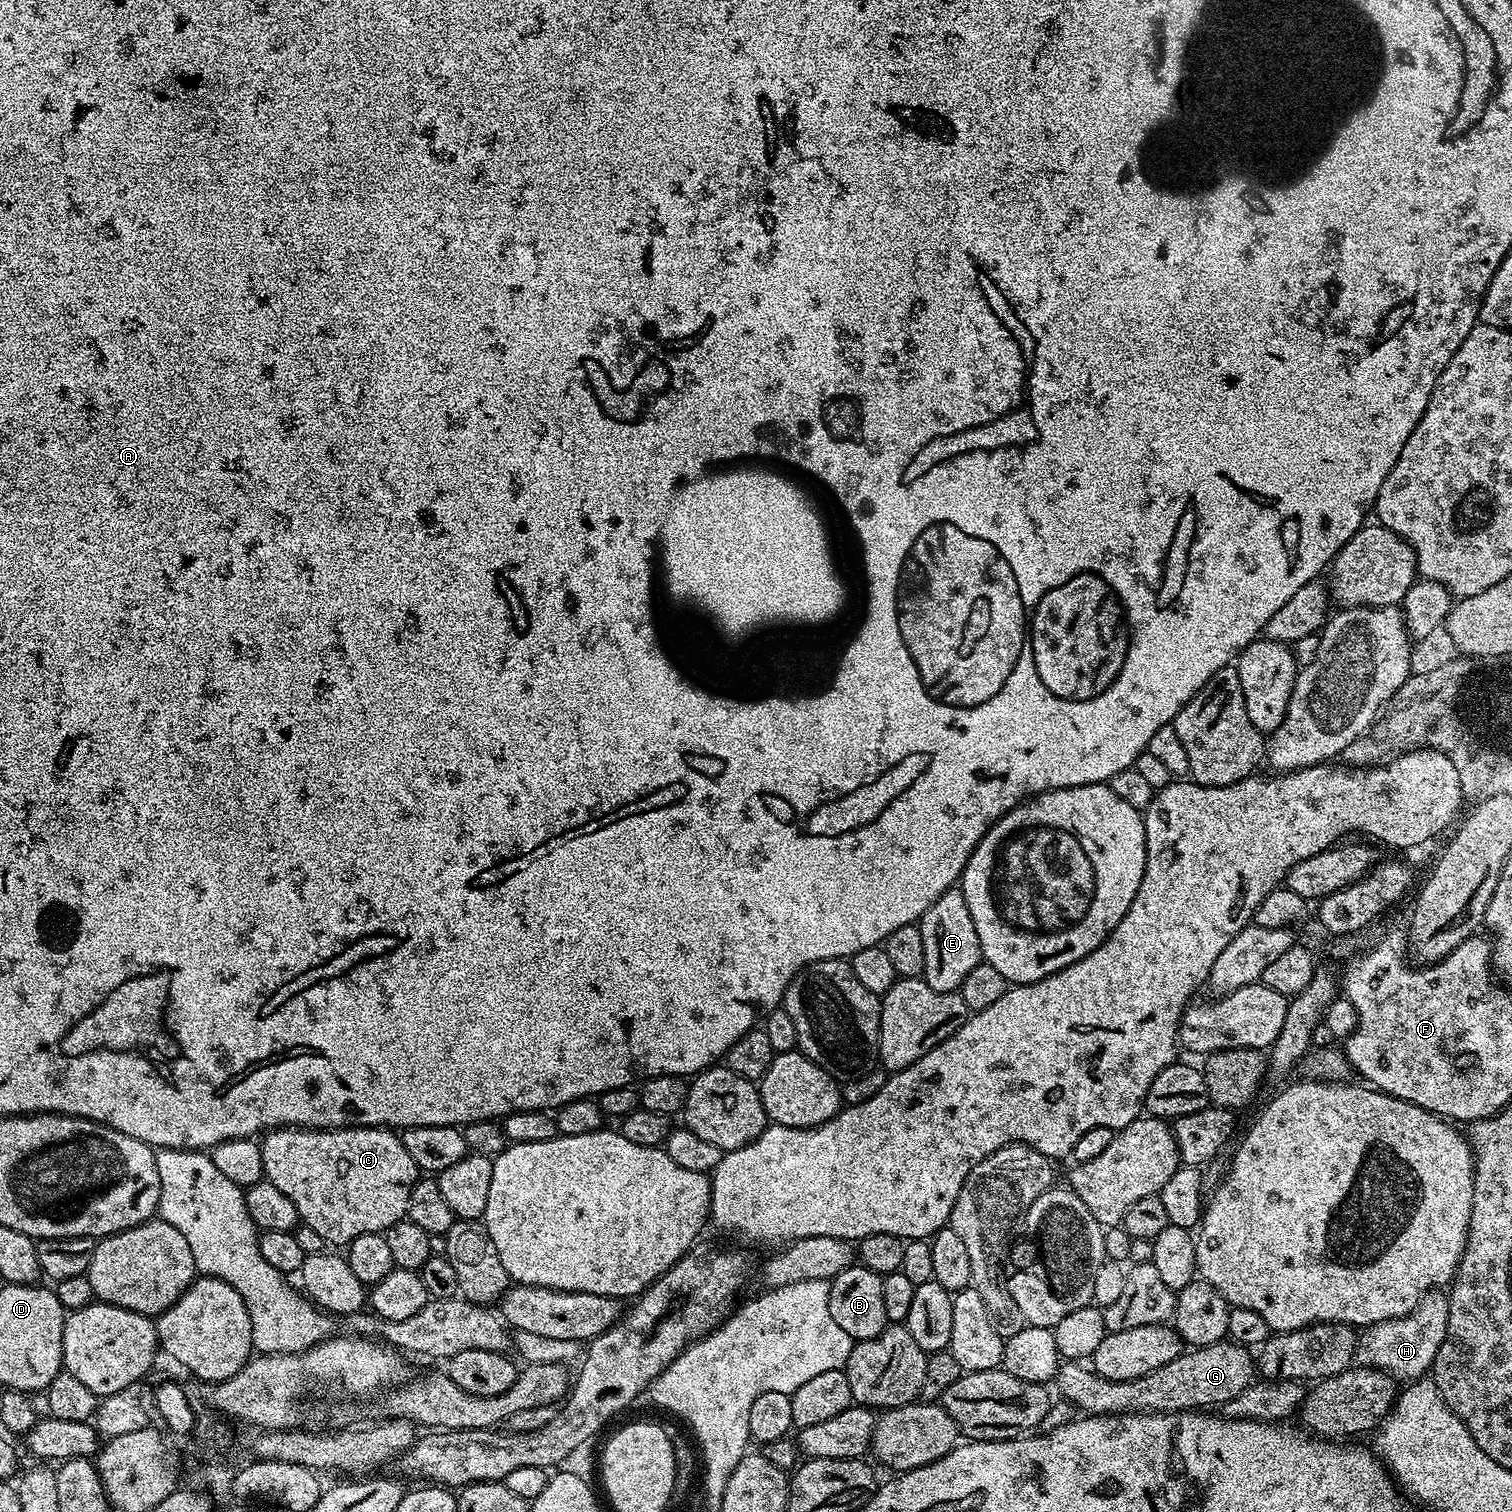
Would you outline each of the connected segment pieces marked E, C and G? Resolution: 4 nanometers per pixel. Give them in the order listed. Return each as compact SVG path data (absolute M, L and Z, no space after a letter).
M956 886L947 888L920 916L918 923L922 930L922 950L926 950L923 980L939 992L959 992L966 974L970 974L970 970L974 970L974 966L982 963L978 930L974 930L974 918L970 918L970 906L966 906L964 893Z
M281 1126L269 1131L259 1141L262 1150L264 1179L268 1180L298 1210L301 1221L310 1230L322 1234L325 1245L347 1246L362 1234L387 1232L399 1220L408 1215L410 1190L414 1190L418 1169L414 1158L402 1146L399 1135L393 1129L383 1128L294 1128Z
M1225 1338L1201 1348L1181 1351L1174 1362L1150 1370L1142 1378L1126 1382L1107 1380L1080 1362L1061 1363L1056 1371L1054 1387L1063 1399L1069 1400L1081 1413L1090 1416L1114 1416L1117 1412L1190 1412L1212 1410L1230 1402L1258 1376L1258 1364L1253 1353Z

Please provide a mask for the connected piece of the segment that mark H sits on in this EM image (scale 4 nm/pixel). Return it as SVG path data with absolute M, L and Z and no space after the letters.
M1443 1291L1425 1294L1414 1310L1396 1320L1369 1324L1356 1337L1355 1363L1361 1368L1377 1368L1388 1372L1398 1382L1415 1382L1427 1377L1438 1354L1438 1346L1446 1338L1448 1325L1448 1298Z

